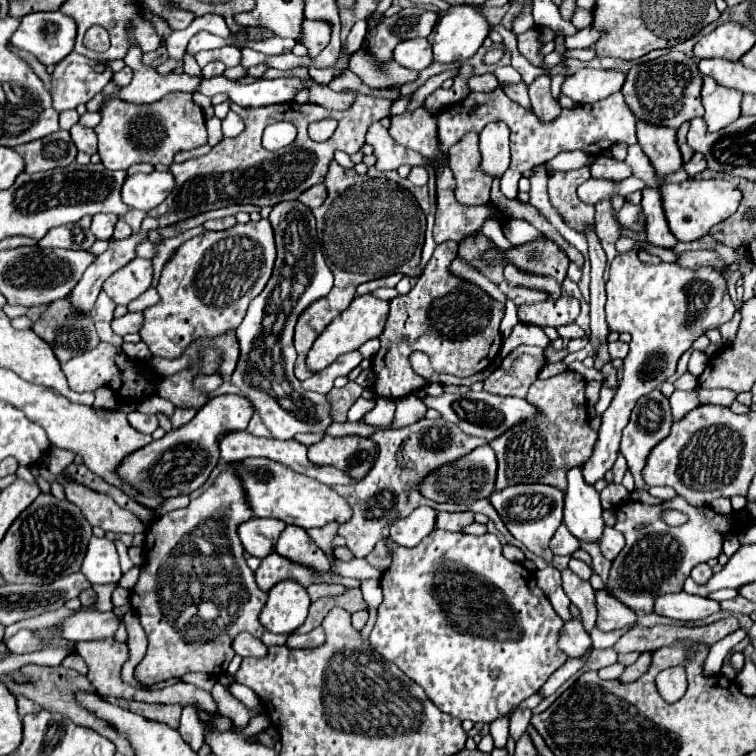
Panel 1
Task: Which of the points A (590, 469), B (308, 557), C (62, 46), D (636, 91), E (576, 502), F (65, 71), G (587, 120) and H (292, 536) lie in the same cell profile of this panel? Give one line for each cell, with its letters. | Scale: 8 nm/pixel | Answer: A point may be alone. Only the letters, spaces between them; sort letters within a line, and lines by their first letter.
A
B H
C
D
E
F
G

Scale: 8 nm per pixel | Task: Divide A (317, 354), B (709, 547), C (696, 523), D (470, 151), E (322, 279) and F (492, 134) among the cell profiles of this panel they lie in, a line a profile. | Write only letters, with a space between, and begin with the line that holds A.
A
B C
D
E
F

